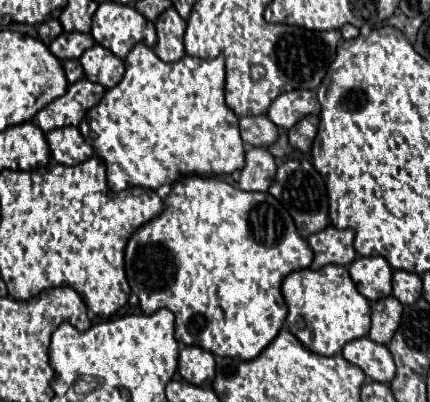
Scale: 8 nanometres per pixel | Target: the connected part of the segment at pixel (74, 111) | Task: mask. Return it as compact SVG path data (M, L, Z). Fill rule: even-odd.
M81 78L79 82L71 84L61 98L53 100L41 112L37 112L33 124L43 128L45 134L63 126L79 126L85 112L99 104L103 94L105 88L101 84Z

